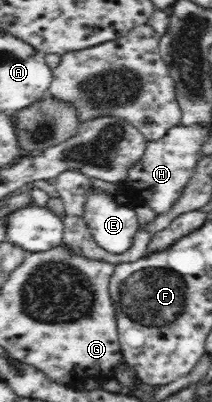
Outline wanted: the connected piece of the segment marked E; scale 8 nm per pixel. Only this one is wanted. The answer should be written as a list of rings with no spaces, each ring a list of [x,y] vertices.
[[[93,191],[86,196],[84,219],[93,240],[113,254],[129,250],[140,228],[133,207],[103,191]]]

